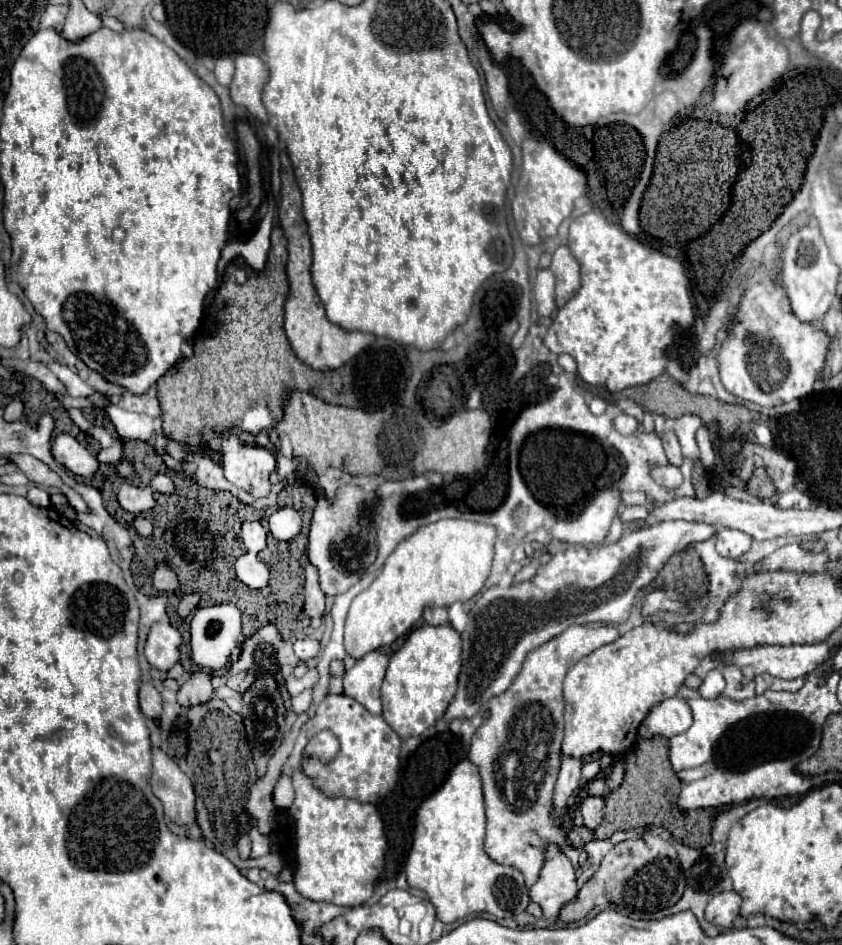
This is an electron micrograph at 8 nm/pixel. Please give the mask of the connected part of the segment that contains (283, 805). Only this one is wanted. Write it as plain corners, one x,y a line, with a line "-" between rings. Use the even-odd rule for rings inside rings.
280,775
272,801
276,805
276,809
288,809
294,801
294,787
292,787
292,779
288,775

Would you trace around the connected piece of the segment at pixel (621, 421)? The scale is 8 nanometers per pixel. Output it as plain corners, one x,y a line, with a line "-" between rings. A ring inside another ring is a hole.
622,413
622,415
618,415
618,417
614,419
614,429
616,429
618,433
622,433
622,435
632,435
632,433
638,431
638,427
640,427
640,423
638,423
638,419
632,417
632,415

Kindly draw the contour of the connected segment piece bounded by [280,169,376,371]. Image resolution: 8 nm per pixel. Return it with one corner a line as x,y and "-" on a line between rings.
284,169
282,171
282,205
280,205
280,223
286,231
288,237
288,281
290,281
290,293
286,299
286,317
284,317
284,329
288,335
288,341
298,355
300,361
310,365
312,369
336,369
356,357
360,351
370,347
374,343
372,333
362,333
362,331
346,331
334,323
328,321
324,305
316,293
316,287
312,285
312,247
310,247
310,235
306,221
302,217
302,197
300,189
294,181
294,171

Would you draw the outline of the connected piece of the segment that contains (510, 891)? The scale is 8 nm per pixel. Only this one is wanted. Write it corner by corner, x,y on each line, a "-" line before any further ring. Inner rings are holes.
460,761
444,785
418,809
414,841
406,859
408,885
422,889
436,907
436,917
444,923
464,919
472,913
490,913
496,919
516,917
530,903
528,887
516,867
492,861
484,851
486,809
482,781
476,765

